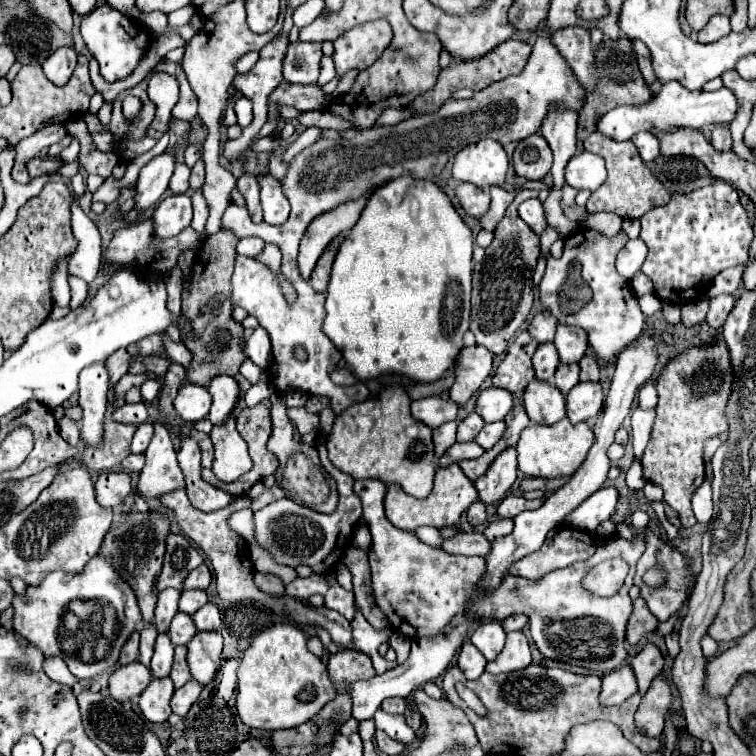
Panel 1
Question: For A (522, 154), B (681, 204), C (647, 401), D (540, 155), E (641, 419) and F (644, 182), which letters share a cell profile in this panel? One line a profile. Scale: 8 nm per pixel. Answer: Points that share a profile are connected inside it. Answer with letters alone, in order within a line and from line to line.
A D
B
C
E
F

